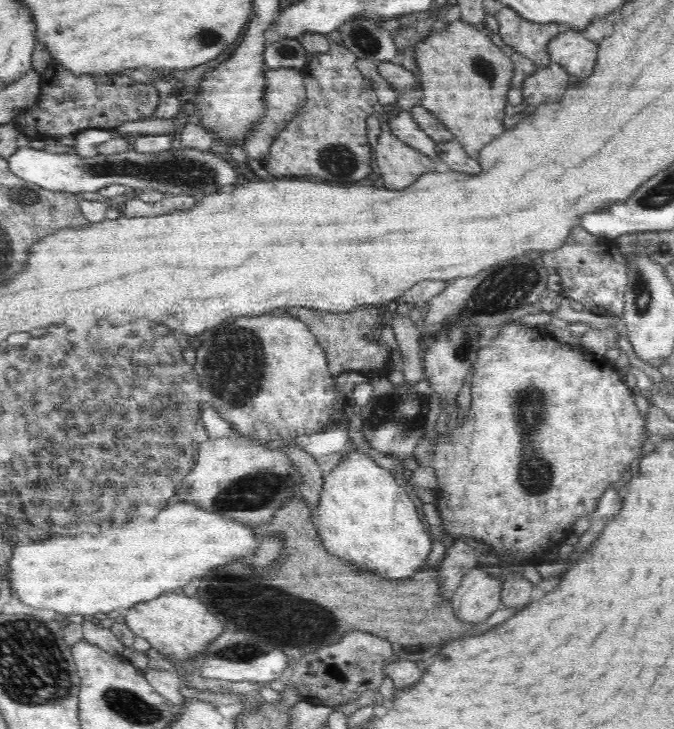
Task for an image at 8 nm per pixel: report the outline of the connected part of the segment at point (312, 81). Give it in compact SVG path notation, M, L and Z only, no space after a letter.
M330 42L330 50L319 53L315 51L311 60L301 68L306 87L306 104L294 116L290 126L278 134L270 144L269 153L262 160L261 166L268 171L270 178L283 176L316 176L322 181L348 185L363 182L372 172L373 149L366 138L366 118L377 114L372 107L376 104L377 94L356 66L357 56L337 43Z

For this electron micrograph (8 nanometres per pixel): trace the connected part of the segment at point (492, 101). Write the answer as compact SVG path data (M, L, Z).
M463 20L414 42L409 52L420 72L420 106L436 115L464 150L477 158L487 144L505 131L504 108L514 76L510 56L492 43L482 27Z

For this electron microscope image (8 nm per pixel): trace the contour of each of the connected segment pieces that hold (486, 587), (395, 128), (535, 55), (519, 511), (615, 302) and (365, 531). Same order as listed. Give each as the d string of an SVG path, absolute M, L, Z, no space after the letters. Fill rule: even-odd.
M486 570L467 571L461 585L451 597L454 615L468 623L484 622L493 612L502 607L500 590L502 580L492 578Z
M401 110L395 118L388 118L388 132L397 136L414 150L436 159L436 144L413 119L411 111Z
M509 7L502 8L494 15L504 44L532 60L538 68L547 67L551 63L547 46L561 32L557 23L527 21Z
M518 320L514 322L514 324L508 324L508 326L504 325L502 329L502 334L496 338L496 340L492 340L488 346L482 344L480 350L478 350L478 355L475 358L475 362L472 363L472 368L474 368L474 376L472 376L472 394L476 394L474 398L471 400L472 410L474 410L474 418L472 418L472 422L468 422L472 428L470 428L470 432L466 434L464 432L464 426L456 427L454 431L452 431L452 436L448 435L446 437L445 444L442 445L441 448L432 449L432 433L428 432L422 438L422 441L418 443L418 446L414 448L414 457L417 460L418 464L432 467L434 471L436 471L437 478L437 490L436 490L436 501L435 506L437 507L438 514L440 516L440 520L442 522L454 522L454 526L452 526L452 530L454 532L458 532L458 534L454 534L452 530L446 530L443 528L443 532L448 535L452 535L455 538L465 538L470 537L474 540L484 543L487 546L488 552L493 552L498 556L504 565L511 566L512 564L516 564L516 562L532 562L534 560L541 560L541 557L545 553L546 550L552 547L558 547L564 540L564 538L568 535L568 530L572 528L572 524L578 520L581 516L586 516L586 514L592 514L594 510L596 510L596 506L598 506L599 499L603 496L604 490L612 484L612 482L616 483L616 480L620 480L622 478L622 474L628 470L628 466L632 464L632 462L636 462L636 458L638 458L638 454L640 454L640 448L642 448L642 444L646 442L646 426L644 426L644 418L642 418L642 414L640 414L640 410L636 407L634 403L634 395L632 393L632 388L628 387L624 383L623 375L620 374L618 370L616 370L612 363L608 362L604 358L597 356L596 354L584 354L582 352L582 348L574 348L574 345L565 344L562 345L556 341L556 337L554 338L552 335L546 335L546 340L544 340L544 334L540 334L540 330L538 328L530 328L530 326L522 326ZM462 506L464 506L464 510L466 510L466 514L470 516L470 522L466 524L464 522L464 526L466 526L466 530L462 532Z
M576 226L561 248L541 252L539 260L544 266L556 269L561 279L561 298L582 302L584 308L594 310L598 315L616 316L621 312L621 295L627 281L627 268L624 256L619 253L614 258L614 250L619 250L616 239L596 237ZM621 257L622 262L618 262Z
M347 449L341 453L338 464L324 477L318 508L312 510L313 523L325 549L339 559L348 561L355 569L380 575L384 579L401 580L412 577L426 562L433 540L418 518L416 505L392 477L392 473L382 468L372 457L356 449Z

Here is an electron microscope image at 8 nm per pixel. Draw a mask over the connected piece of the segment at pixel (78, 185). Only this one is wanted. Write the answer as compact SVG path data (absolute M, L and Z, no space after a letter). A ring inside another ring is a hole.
M19 147L6 155L9 169L20 178L54 192L80 195L83 192L97 192L109 184L120 184L137 193L150 190L169 195L190 195L197 192L204 195L218 193L227 184L234 184L239 176L236 168L220 155L202 152L186 147L170 149L159 153L138 153L132 147L125 152L93 157L82 157L78 153L52 153L45 149Z

